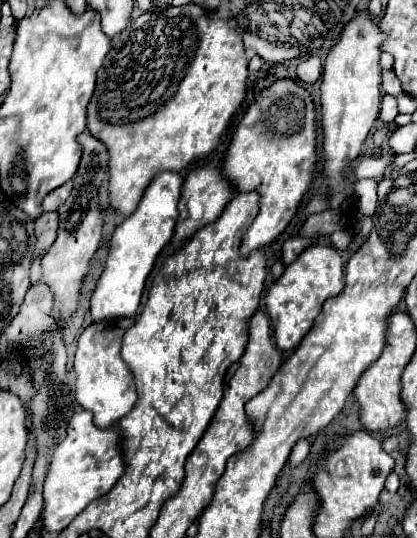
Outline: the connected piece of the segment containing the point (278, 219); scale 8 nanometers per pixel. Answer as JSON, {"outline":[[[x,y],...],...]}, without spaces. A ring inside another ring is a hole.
{"outline":[[[277,80],[259,94],[255,104],[247,108],[247,112],[243,114],[233,132],[235,134],[231,136],[223,168],[227,166],[227,176],[235,180],[237,192],[255,190],[259,194],[259,212],[241,240],[241,256],[247,258],[253,250],[271,244],[287,228],[287,224],[291,222],[291,218],[299,208],[303,194],[309,190],[313,182],[317,164],[317,154],[315,154],[317,144],[315,144],[315,104],[311,100],[311,94],[297,80]]]}

